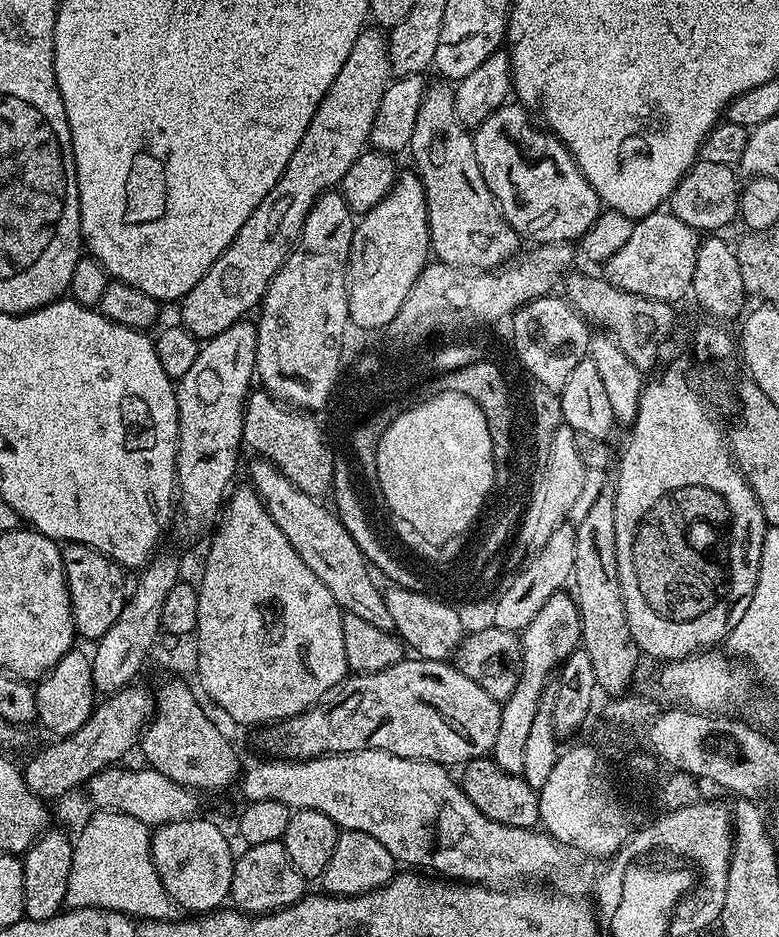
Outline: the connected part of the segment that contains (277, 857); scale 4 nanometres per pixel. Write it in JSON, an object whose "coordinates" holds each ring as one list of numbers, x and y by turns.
{"coordinates":[[262,842,250,844,243,849,245,852,235,857,232,865,231,903,241,912,263,914,277,912,296,904,306,894,306,878,294,870,290,858,286,854,283,843]]}

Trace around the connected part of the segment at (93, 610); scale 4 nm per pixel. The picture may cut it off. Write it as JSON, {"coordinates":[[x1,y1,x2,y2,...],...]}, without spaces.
{"coordinates":[[65,543,62,548,62,562,77,637,85,636,89,642,95,642,102,634,106,634,106,630,110,630,110,626,114,626,118,614,122,614,126,599,125,569,106,554,85,544]]}

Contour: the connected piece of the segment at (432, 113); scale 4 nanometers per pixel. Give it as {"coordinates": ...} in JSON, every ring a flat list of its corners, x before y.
{"coordinates":[[436,78,433,84,431,82,425,87,408,148,412,152,411,167,419,176,426,194,430,252,439,263,469,270,491,270,517,255,521,237,500,213,496,199,486,186,486,178,482,178,482,166,478,166,478,154,474,154,472,132,460,121,456,112,456,90,447,79]]}

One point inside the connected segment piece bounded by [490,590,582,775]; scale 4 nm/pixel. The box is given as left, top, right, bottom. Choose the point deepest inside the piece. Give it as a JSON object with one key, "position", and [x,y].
{"position":[554,633]}

